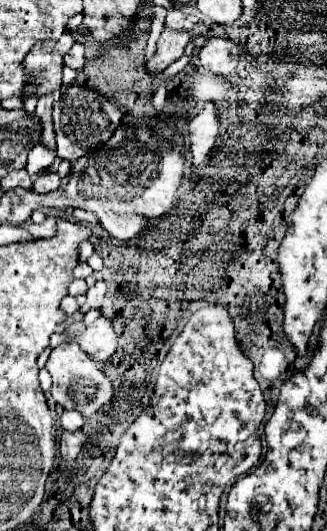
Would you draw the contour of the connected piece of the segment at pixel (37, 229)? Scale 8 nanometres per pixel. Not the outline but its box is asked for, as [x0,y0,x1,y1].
[20,217,57,239]

